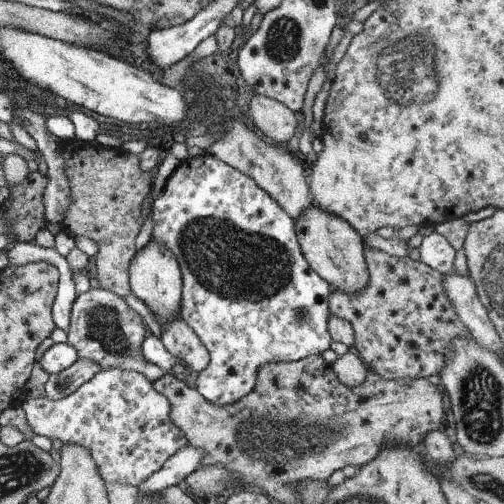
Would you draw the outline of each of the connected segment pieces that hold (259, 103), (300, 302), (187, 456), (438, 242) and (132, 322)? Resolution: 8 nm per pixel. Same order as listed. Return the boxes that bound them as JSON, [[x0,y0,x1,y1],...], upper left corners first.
[[247,94,298,146],[151,152,333,406],[137,444,206,496],[419,232,455,275],[67,288,165,382]]

